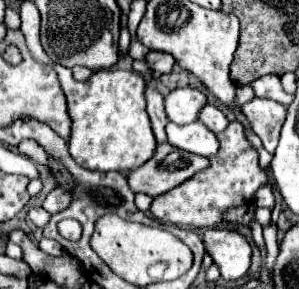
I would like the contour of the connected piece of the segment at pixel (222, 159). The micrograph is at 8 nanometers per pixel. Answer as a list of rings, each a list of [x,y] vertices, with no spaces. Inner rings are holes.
[[[232,121],[226,131],[218,135],[220,151],[210,157],[210,167],[196,173],[192,179],[184,181],[176,189],[156,197],[150,205],[150,213],[160,223],[172,223],[178,227],[192,229],[208,229],[218,227],[222,223],[222,213],[228,207],[250,205],[254,201],[254,193],[258,187],[268,183],[266,171],[258,163],[258,153],[246,139],[244,127],[238,121]]]

